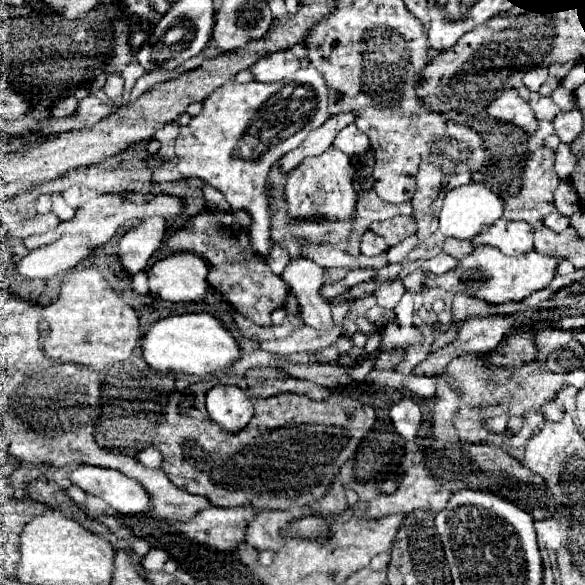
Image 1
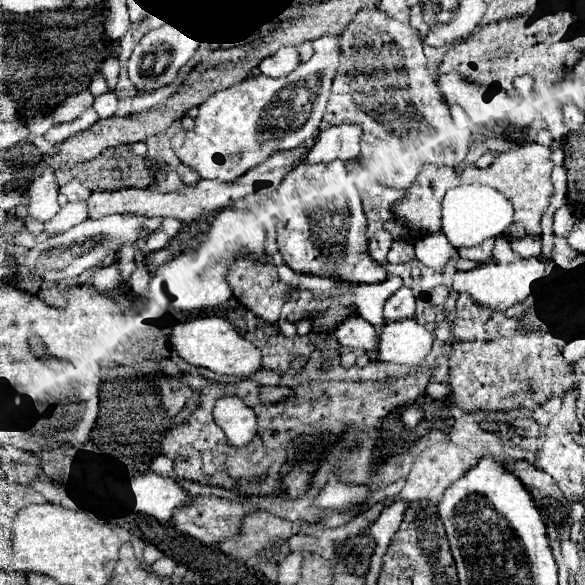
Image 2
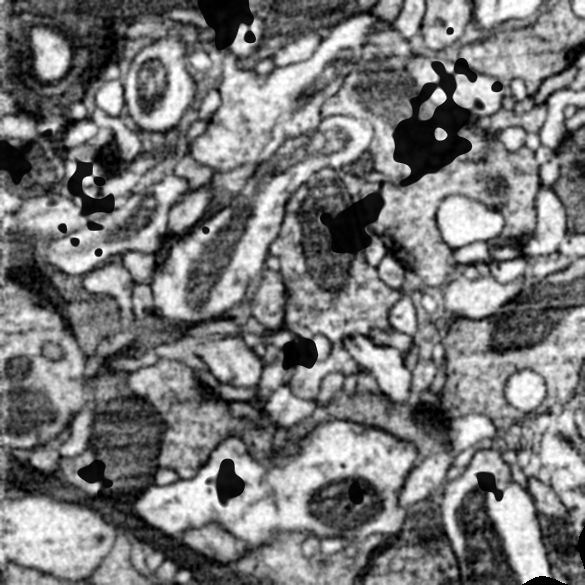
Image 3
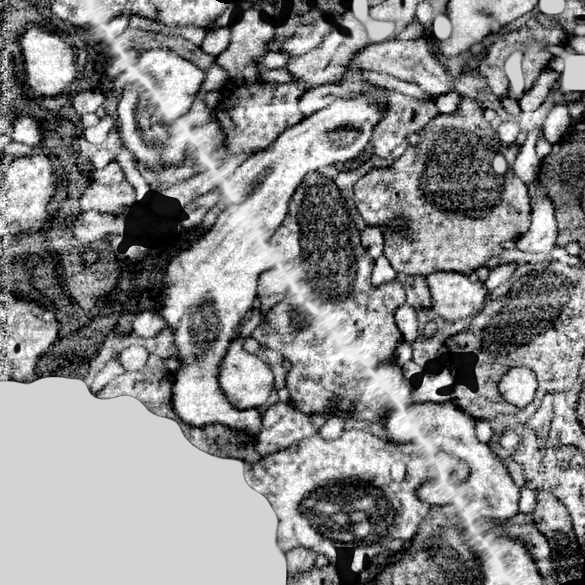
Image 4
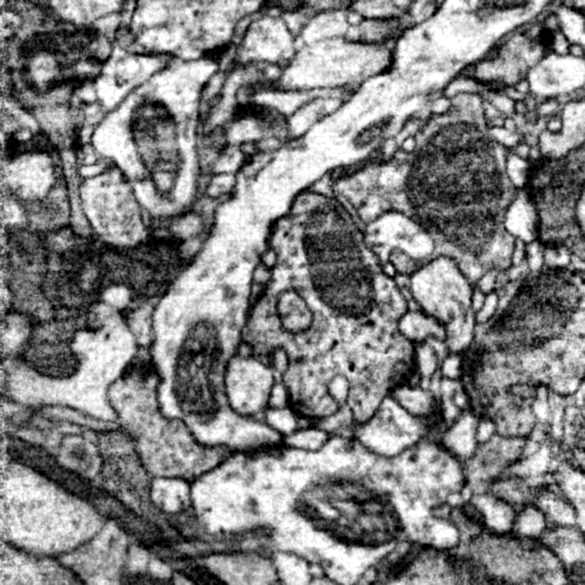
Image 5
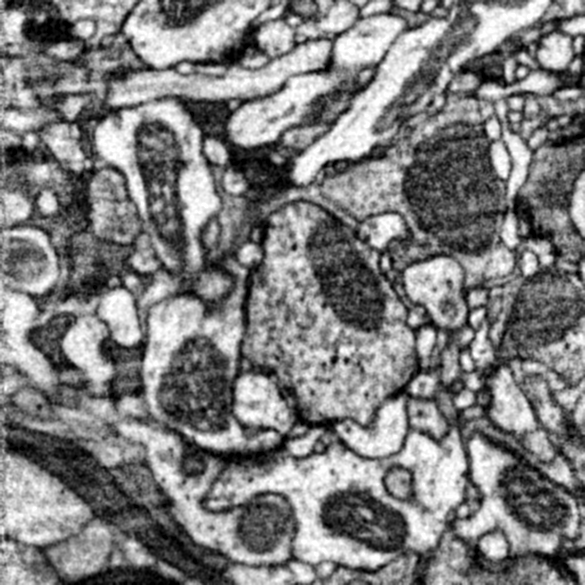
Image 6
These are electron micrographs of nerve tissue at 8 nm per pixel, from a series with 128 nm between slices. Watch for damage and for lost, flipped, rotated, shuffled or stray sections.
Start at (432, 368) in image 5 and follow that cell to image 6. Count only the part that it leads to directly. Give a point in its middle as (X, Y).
(426, 338)

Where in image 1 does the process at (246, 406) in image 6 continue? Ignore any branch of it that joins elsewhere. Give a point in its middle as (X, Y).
(187, 343)

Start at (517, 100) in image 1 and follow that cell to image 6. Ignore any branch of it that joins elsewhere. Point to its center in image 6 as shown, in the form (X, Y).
(315, 56)

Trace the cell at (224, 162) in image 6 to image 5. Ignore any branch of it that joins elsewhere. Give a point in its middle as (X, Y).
(214, 87)

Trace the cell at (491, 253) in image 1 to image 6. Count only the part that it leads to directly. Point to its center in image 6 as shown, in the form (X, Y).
(437, 283)

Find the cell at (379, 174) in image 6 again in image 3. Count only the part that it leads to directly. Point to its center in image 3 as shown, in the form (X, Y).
(404, 215)

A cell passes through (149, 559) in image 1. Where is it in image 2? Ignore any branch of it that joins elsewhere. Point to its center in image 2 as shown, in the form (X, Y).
(166, 566)

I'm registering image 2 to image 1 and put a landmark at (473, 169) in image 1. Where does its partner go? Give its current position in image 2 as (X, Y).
(478, 166)

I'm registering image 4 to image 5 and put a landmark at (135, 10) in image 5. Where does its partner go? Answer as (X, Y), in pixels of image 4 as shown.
(131, 5)

